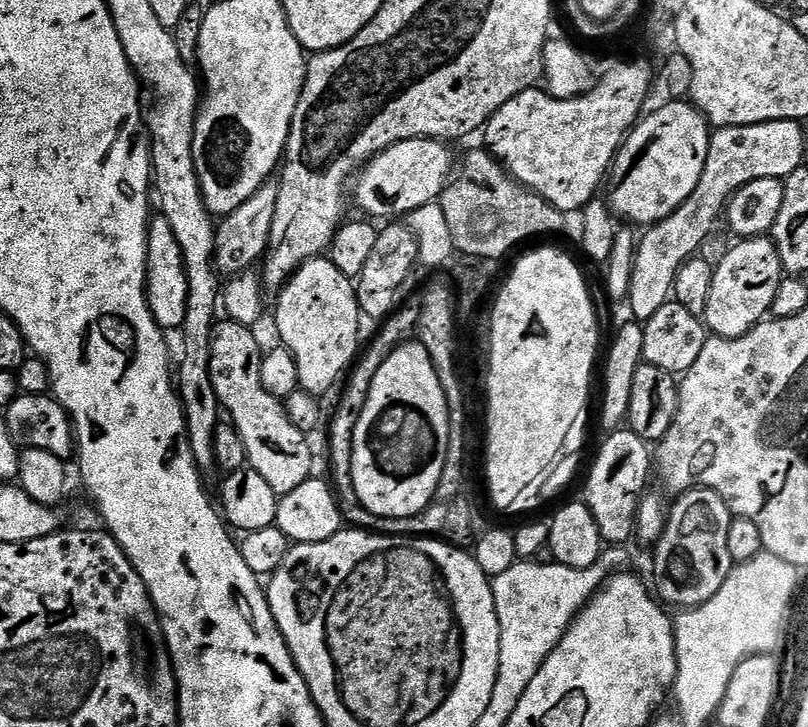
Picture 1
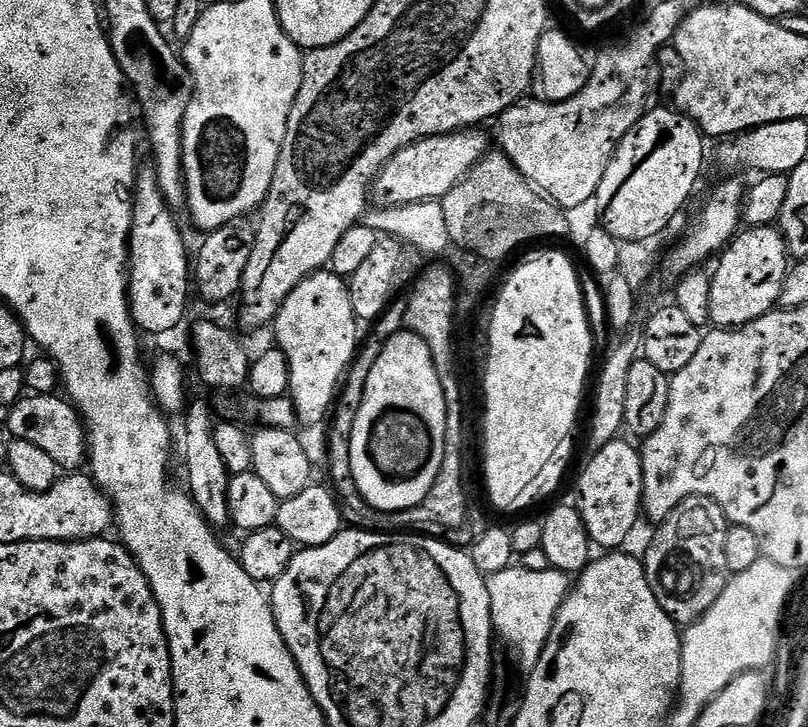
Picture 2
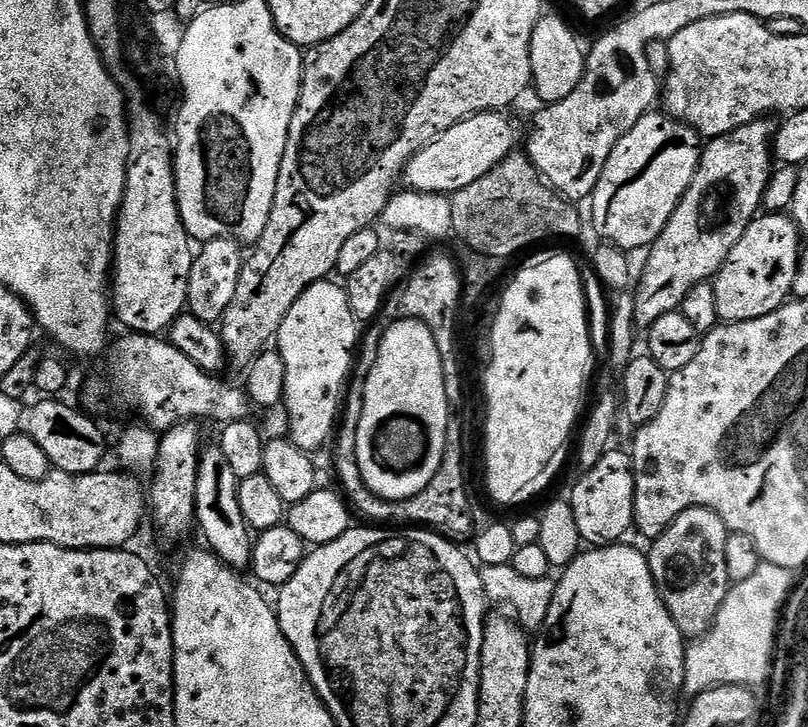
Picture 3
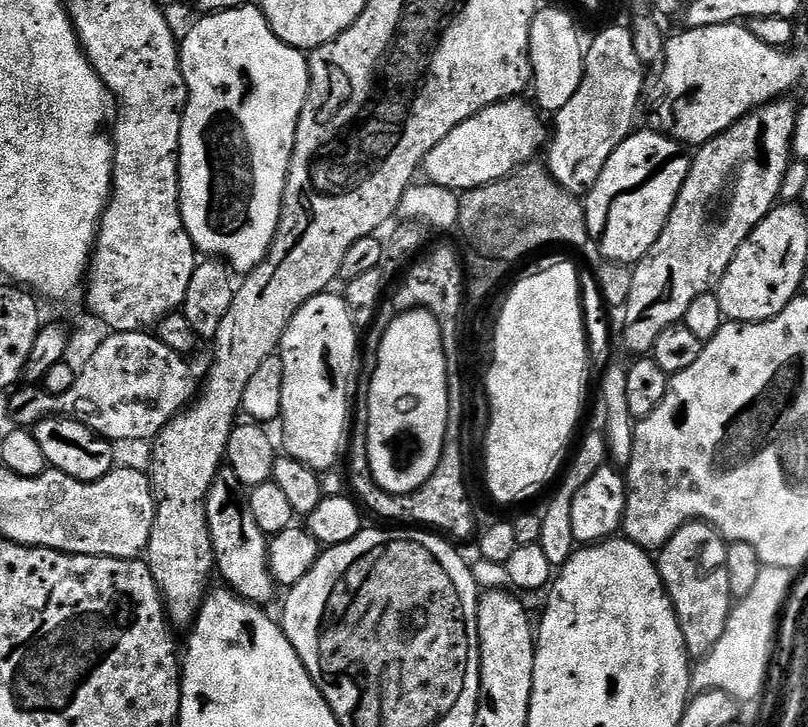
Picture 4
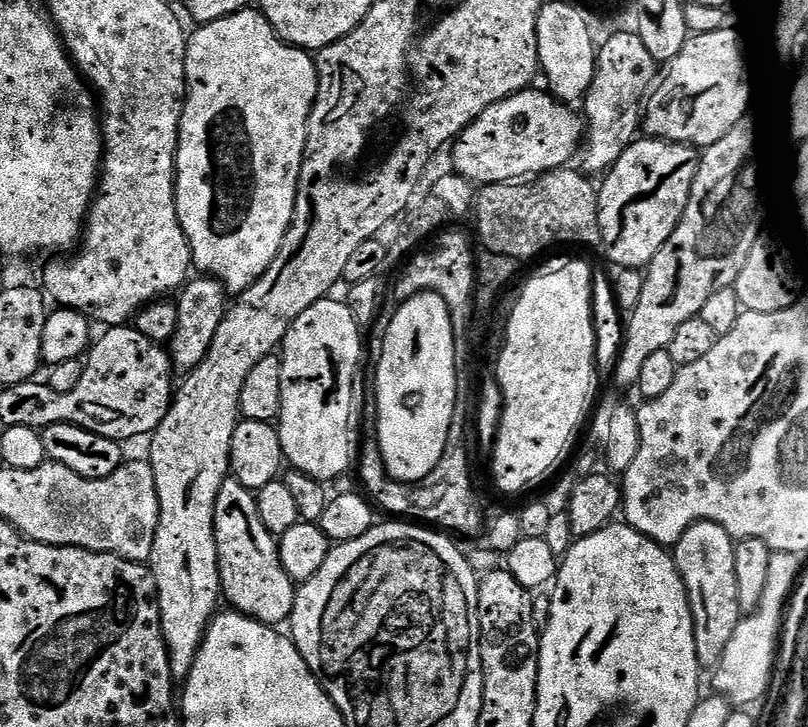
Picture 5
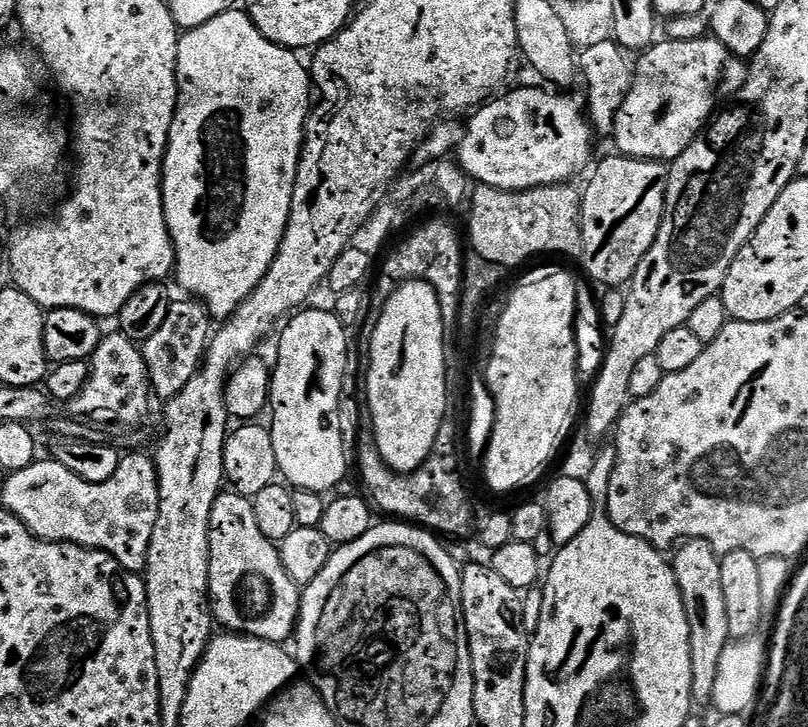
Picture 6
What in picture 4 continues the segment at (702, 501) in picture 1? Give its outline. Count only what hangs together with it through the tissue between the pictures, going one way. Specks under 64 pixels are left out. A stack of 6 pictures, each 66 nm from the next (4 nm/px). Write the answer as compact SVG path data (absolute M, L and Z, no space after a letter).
M689 521L664 544L656 558L659 576L675 607L689 655L703 658L722 636L734 602L729 584L727 543L711 524Z

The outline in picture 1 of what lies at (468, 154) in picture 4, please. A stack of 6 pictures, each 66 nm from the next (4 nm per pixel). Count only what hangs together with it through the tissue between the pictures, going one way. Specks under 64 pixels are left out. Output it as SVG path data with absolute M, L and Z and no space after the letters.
M421 138L399 140L397 144L382 150L355 177L356 204L365 212L361 213L368 218L407 218L419 207L439 201L453 175L452 152L448 148L451 147L443 140Z

